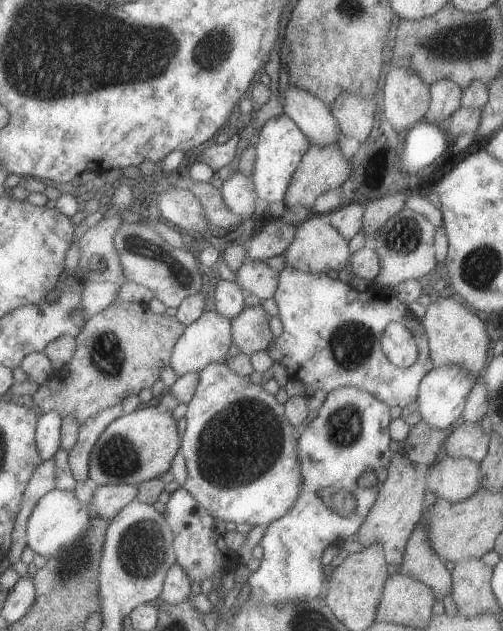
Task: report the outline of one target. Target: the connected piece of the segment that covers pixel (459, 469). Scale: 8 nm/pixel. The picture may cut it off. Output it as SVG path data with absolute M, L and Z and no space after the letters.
M442 454L430 469L427 487L439 500L460 502L479 491L480 479L480 463L469 458L454 458Z

